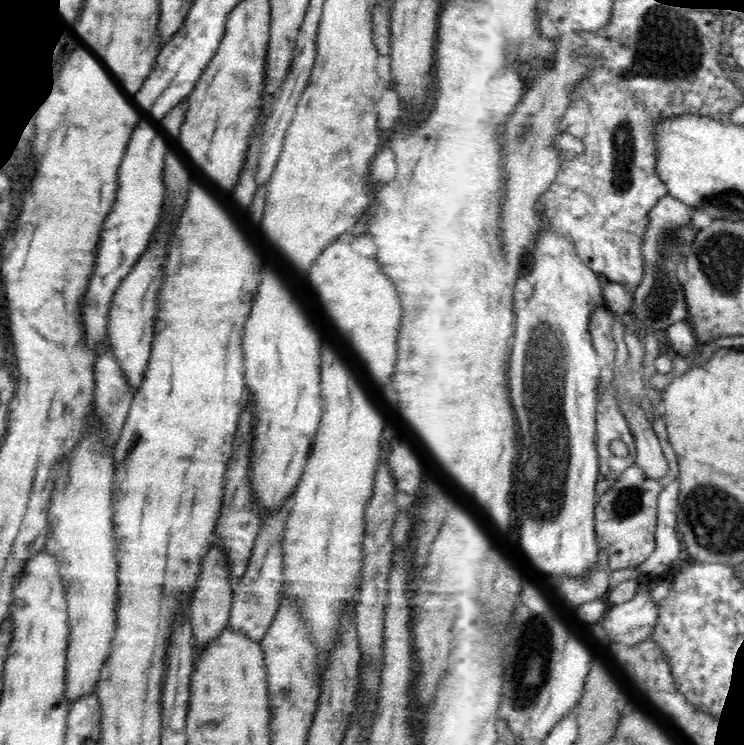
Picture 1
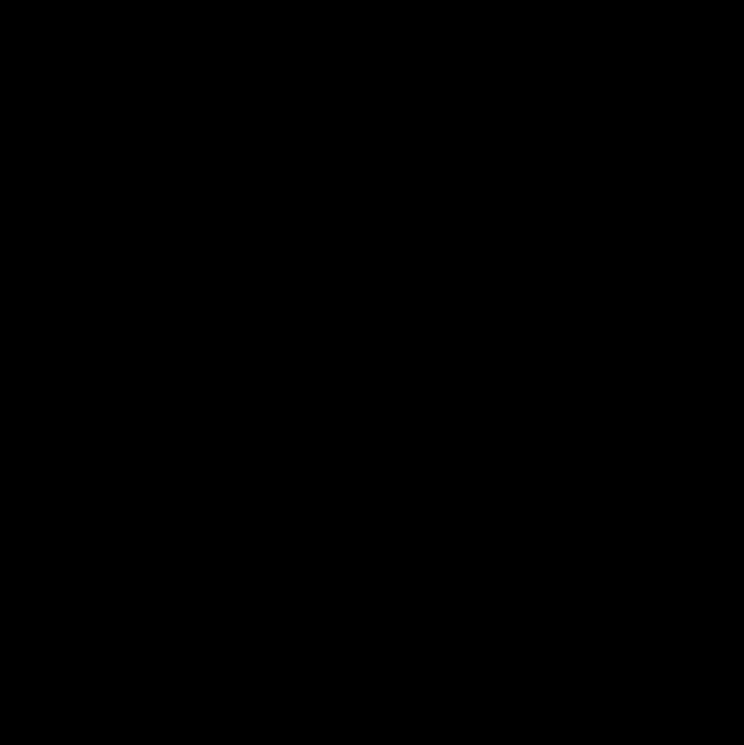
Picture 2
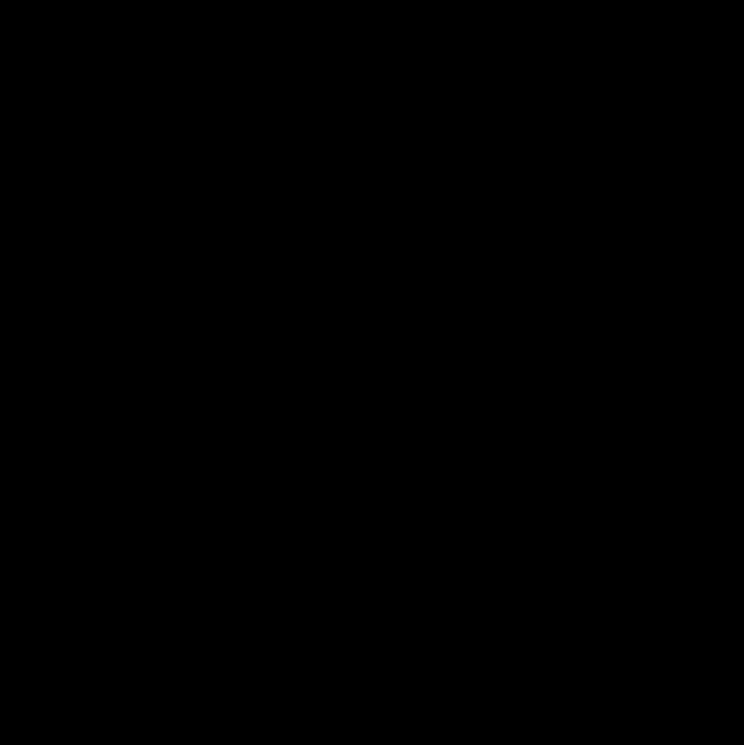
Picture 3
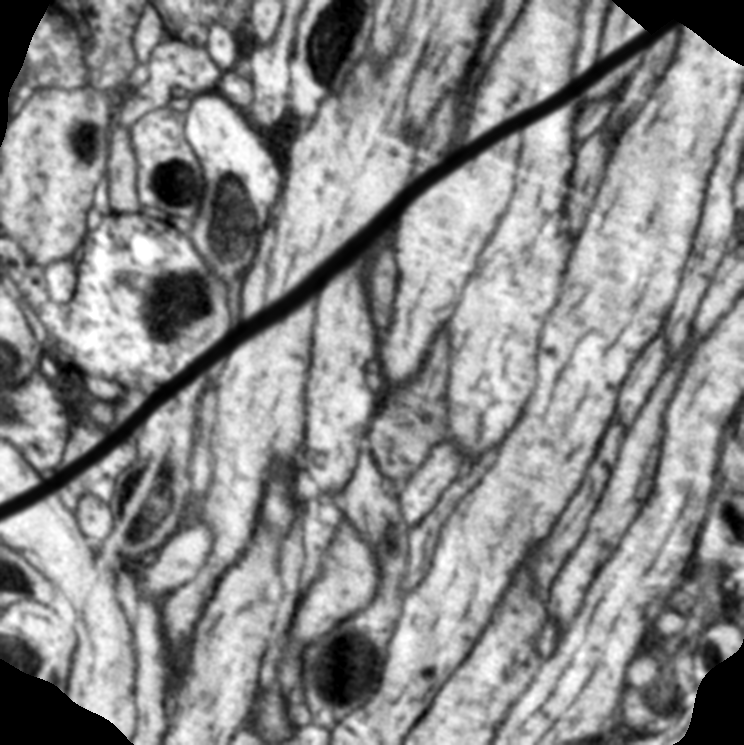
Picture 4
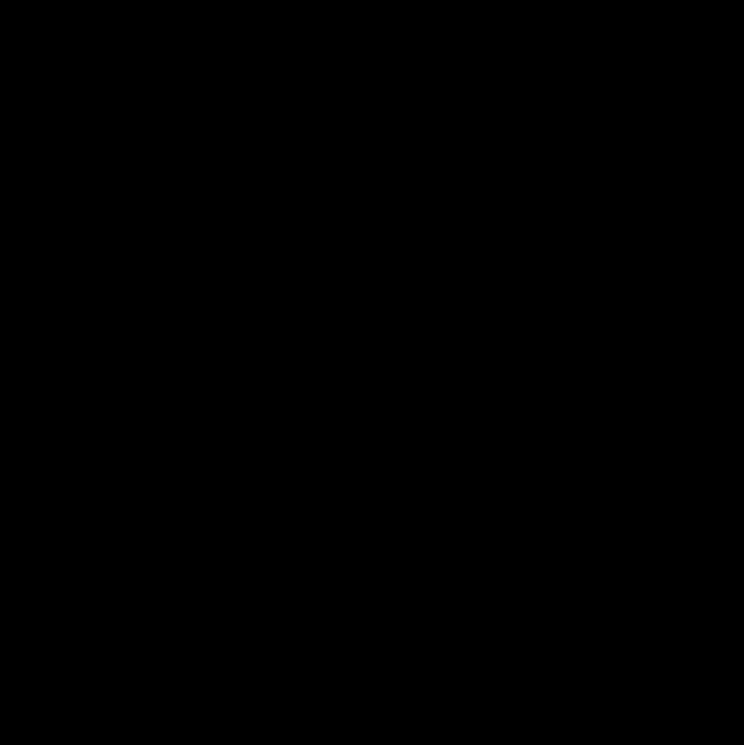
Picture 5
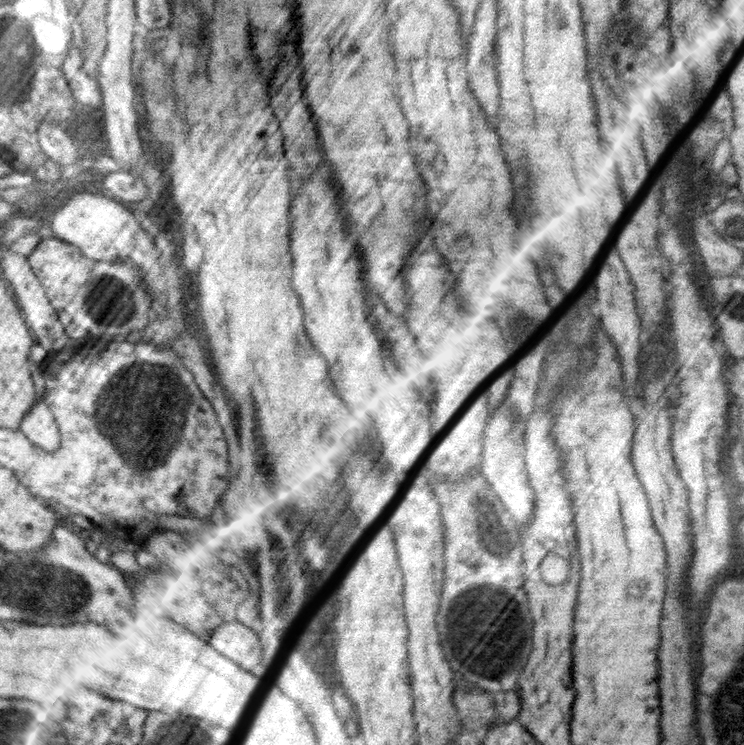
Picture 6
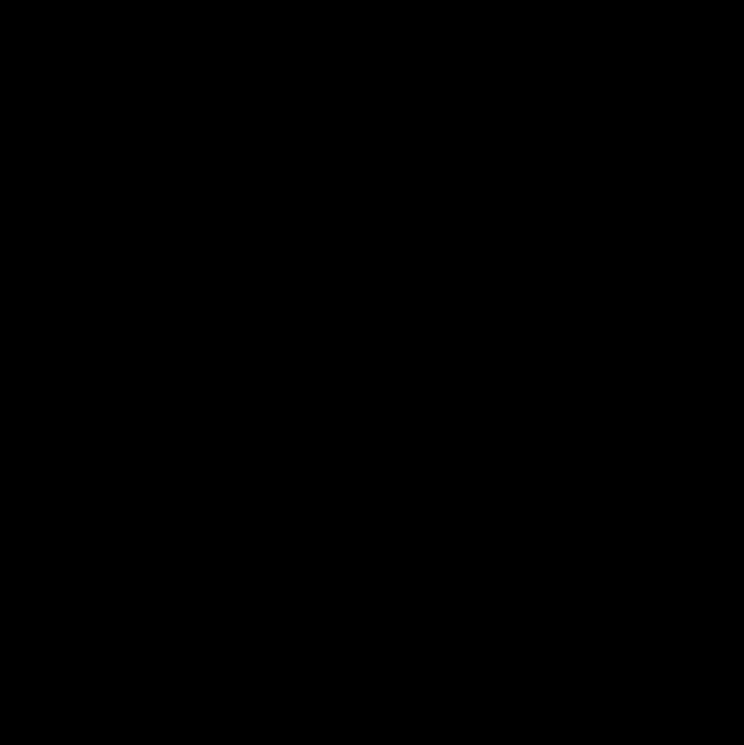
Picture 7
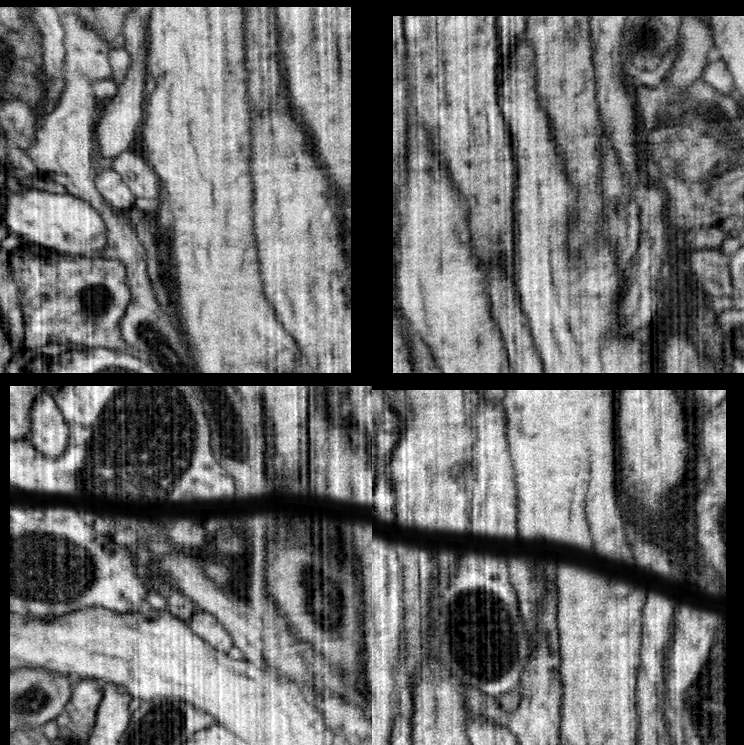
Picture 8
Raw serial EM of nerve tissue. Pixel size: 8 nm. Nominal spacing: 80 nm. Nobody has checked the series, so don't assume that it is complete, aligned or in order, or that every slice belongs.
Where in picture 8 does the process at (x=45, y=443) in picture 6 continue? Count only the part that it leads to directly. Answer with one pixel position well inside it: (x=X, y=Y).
(x=48, y=432)

